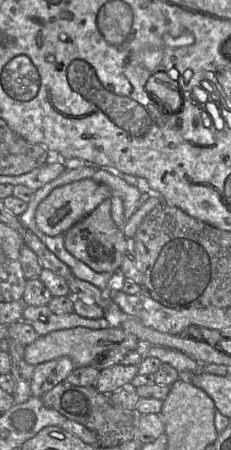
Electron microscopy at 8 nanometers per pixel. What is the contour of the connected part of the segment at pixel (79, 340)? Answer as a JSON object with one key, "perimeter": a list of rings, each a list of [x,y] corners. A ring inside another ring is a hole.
{"perimeter":[[[112,326],[107,329],[75,327],[53,331],[47,335],[40,336],[32,344],[25,347],[25,360],[28,364],[36,366],[54,359],[67,357],[72,361],[76,369],[90,365],[96,356],[107,350],[114,348],[138,350],[138,345],[138,338],[120,326]]]}

